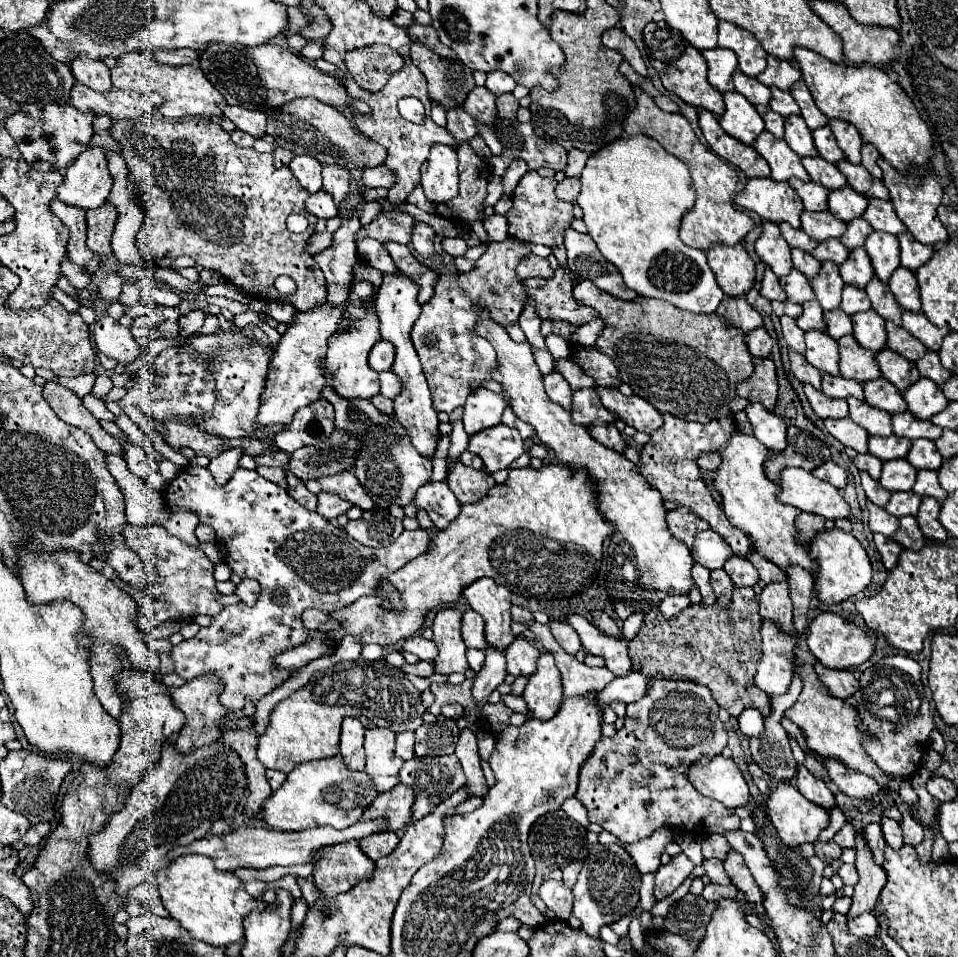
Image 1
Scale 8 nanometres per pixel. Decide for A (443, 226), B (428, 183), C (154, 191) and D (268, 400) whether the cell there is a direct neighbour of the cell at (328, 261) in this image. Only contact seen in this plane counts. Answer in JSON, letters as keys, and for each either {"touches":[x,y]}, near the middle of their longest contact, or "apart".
{"A":"apart","B":"apart","C":{"touches":[324,276]},"D":{"touches":[335,306]}}

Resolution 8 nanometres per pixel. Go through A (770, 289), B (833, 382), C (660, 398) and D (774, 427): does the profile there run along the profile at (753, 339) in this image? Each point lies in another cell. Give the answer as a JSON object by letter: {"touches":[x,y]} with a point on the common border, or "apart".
{"A":"apart","B":"apart","C":{"touches":[748,348]},"D":"apart"}

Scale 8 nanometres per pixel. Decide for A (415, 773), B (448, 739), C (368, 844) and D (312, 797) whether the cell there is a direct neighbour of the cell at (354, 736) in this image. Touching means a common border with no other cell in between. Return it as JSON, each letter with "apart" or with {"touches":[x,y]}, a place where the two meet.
{"A":"apart","B":"apart","C":"apart","D":{"touches":[348,766]}}

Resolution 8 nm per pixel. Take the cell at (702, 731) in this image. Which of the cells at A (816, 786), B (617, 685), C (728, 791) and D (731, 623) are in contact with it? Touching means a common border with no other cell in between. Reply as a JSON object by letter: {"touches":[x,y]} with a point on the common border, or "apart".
{"A":"apart","B":{"touches":[643,695]},"C":{"touches":[696,788]},"D":{"touches":[692,681]}}

